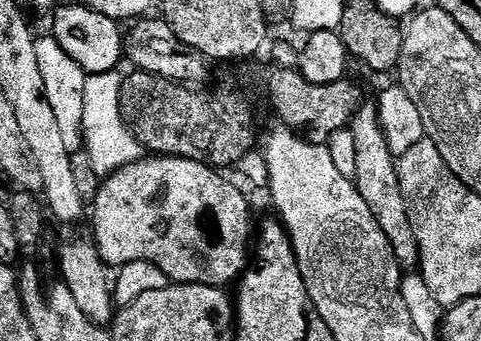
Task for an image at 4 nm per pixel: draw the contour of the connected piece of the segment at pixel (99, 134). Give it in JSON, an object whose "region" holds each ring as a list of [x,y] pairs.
{"region":[[[120,70],[87,76],[84,88],[84,150],[89,153],[93,169],[101,179],[112,175],[125,165],[136,163],[144,156],[145,149],[125,125],[120,113],[120,91],[124,76]]]}

